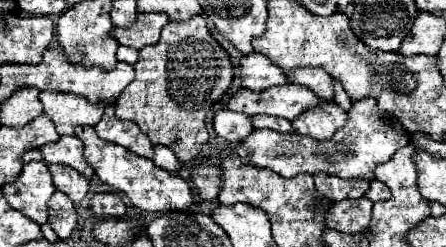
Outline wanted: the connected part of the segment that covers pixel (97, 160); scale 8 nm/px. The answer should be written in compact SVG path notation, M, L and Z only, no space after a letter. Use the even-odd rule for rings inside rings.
M75 127L75 133L83 141L85 161L95 169L97 177L103 183L125 193L137 209L141 209L141 211L167 211L167 209L185 211L187 207L193 205L193 201L195 201L193 193L187 187L187 181L183 181L183 177L155 167L153 161L147 157L135 157L131 151L99 139L95 129L91 129L91 127Z

